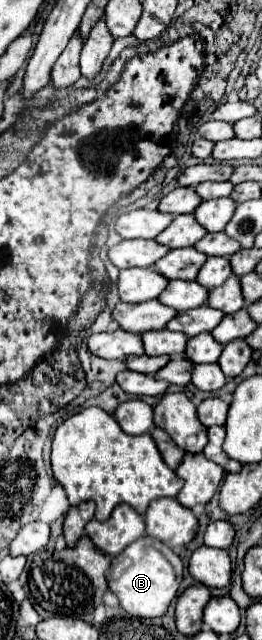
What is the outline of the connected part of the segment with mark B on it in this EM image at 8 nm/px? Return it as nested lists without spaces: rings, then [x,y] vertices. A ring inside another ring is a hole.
[[[145,537],[131,543],[119,557],[111,561],[111,569],[107,575],[109,589],[119,597],[121,607],[133,617],[161,617],[165,615],[169,603],[175,599],[181,577],[177,577],[173,565],[167,557]]]

